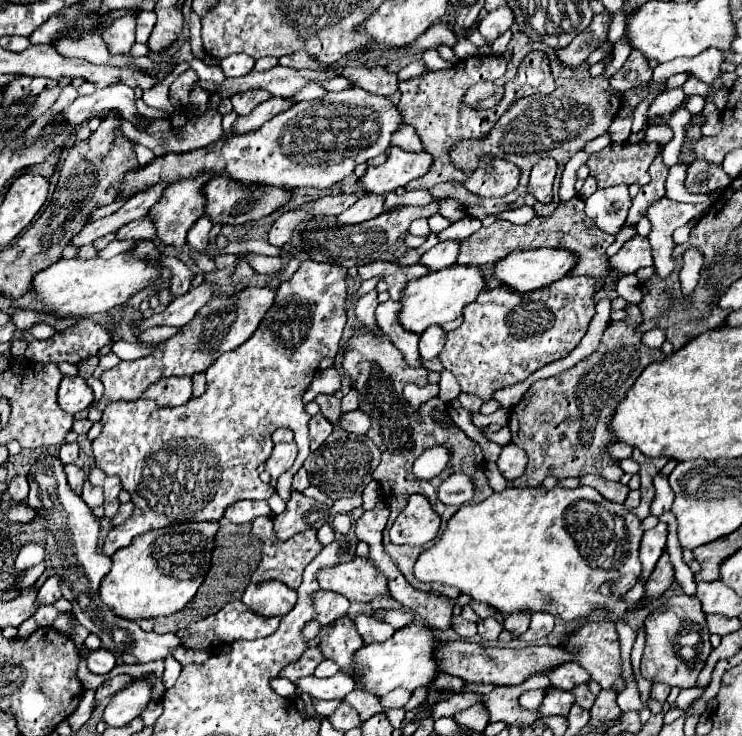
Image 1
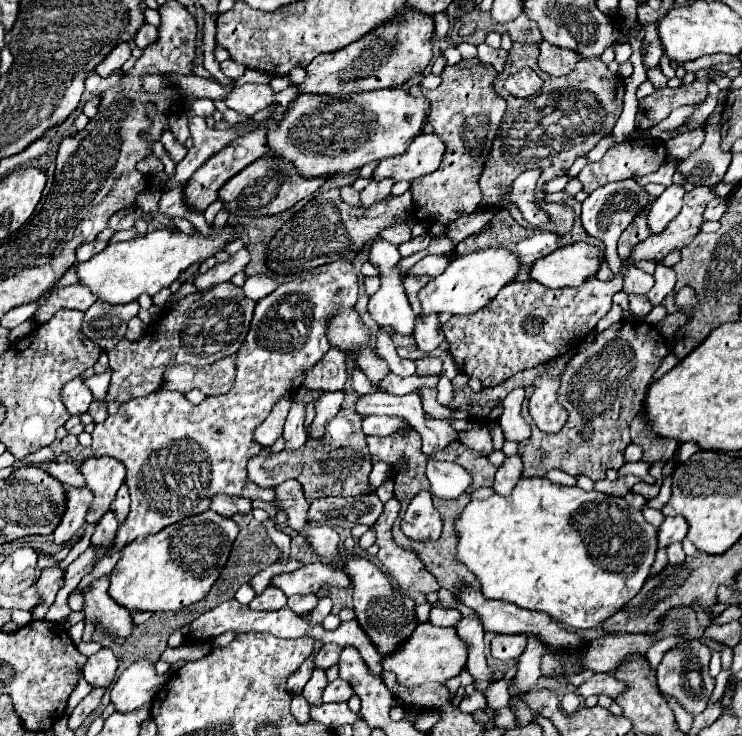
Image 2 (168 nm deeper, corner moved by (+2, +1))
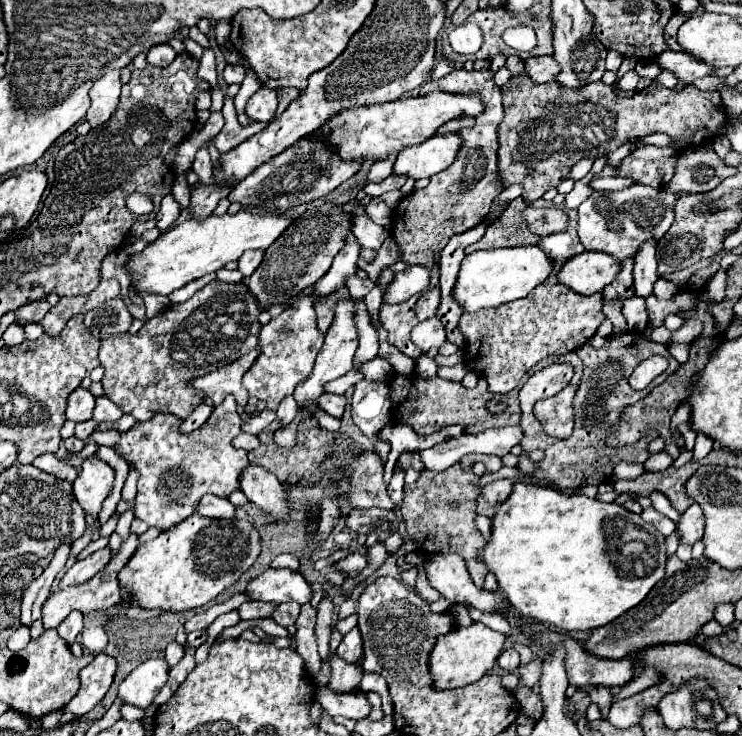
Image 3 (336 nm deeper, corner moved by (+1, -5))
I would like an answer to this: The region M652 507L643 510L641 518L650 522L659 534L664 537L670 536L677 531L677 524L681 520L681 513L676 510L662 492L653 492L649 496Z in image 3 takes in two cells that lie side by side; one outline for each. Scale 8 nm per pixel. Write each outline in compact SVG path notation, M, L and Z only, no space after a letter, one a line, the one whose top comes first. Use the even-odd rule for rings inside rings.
M655 491L649 498L654 510L666 516L666 518L670 518L676 525L680 522L679 520L681 520L682 517L681 513L670 504L670 501L662 494L662 492Z
M653 507L643 510L641 513L641 518L645 522L650 522L656 530L658 530L659 534L662 534L664 537L668 537L670 534L677 531L677 525L672 522L670 518L666 518L666 516L654 510Z

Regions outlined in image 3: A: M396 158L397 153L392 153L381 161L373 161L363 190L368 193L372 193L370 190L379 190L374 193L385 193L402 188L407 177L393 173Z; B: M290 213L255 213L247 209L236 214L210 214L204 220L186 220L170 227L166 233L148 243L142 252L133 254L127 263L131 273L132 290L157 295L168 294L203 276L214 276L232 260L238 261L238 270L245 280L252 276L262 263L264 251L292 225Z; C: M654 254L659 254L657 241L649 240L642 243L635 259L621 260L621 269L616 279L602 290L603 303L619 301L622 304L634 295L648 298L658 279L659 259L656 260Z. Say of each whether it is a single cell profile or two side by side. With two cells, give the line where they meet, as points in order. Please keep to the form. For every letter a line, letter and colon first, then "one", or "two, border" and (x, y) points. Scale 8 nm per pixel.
A: two, border (393, 173), (390, 173), (381, 180), (369, 180), (367, 182)
B: two, border (263, 251), (261, 249), (249, 249), (238, 260)
C: two, border (633, 259), (632, 286), (635, 294)

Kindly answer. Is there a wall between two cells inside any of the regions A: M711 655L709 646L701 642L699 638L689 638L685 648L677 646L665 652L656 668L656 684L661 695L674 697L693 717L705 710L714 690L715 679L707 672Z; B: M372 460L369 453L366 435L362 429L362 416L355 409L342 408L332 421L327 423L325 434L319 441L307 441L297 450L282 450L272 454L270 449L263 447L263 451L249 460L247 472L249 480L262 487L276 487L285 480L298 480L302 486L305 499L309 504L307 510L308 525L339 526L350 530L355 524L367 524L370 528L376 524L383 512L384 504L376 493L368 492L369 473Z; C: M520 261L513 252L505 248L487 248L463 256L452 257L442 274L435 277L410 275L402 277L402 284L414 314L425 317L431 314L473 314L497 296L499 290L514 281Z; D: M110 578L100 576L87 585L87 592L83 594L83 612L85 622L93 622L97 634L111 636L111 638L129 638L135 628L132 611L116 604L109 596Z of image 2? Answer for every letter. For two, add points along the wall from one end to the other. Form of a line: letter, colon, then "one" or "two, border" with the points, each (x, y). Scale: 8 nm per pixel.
A: one
B: two, border (368, 492), (355, 496), (331, 495), (313, 499), (310, 503)
C: two, border (432, 277), (417, 293), (420, 315)
D: one

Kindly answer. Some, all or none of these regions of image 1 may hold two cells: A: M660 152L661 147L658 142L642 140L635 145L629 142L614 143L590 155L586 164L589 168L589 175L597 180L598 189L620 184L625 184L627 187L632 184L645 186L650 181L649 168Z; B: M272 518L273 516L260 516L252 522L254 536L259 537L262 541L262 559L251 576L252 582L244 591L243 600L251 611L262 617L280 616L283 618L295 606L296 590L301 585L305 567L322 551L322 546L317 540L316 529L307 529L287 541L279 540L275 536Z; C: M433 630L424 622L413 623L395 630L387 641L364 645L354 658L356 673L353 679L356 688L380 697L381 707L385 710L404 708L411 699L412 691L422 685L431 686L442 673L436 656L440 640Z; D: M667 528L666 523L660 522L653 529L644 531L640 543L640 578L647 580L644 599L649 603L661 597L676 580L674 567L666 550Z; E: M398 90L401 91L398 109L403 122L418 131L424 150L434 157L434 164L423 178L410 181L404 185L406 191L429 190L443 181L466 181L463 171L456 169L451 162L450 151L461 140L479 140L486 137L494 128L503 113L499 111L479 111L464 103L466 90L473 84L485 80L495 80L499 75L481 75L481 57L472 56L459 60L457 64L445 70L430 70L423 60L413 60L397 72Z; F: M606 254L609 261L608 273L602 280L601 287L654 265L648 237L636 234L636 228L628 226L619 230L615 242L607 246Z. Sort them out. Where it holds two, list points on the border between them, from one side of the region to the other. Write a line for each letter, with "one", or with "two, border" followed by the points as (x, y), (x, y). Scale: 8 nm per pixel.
A: one
B: two, border (252, 582), (278, 579), (295, 590)
C: two, border (411, 692), (406, 688), (398, 687), (380, 698)
D: two, border (665, 549), (654, 564), (647, 580)
E: two, border (429, 71), (419, 76), (410, 76), (399, 81)
F: two, border (635, 233), (622, 245), (608, 258)

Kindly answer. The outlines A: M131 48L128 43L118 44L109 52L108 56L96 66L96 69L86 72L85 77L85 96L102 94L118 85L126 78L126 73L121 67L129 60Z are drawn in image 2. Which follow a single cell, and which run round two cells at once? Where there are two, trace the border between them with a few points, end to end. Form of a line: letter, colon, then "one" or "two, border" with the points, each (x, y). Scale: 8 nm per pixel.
A: two, border (96, 69), (99, 75), (104, 76), (118, 68), (120, 69)

